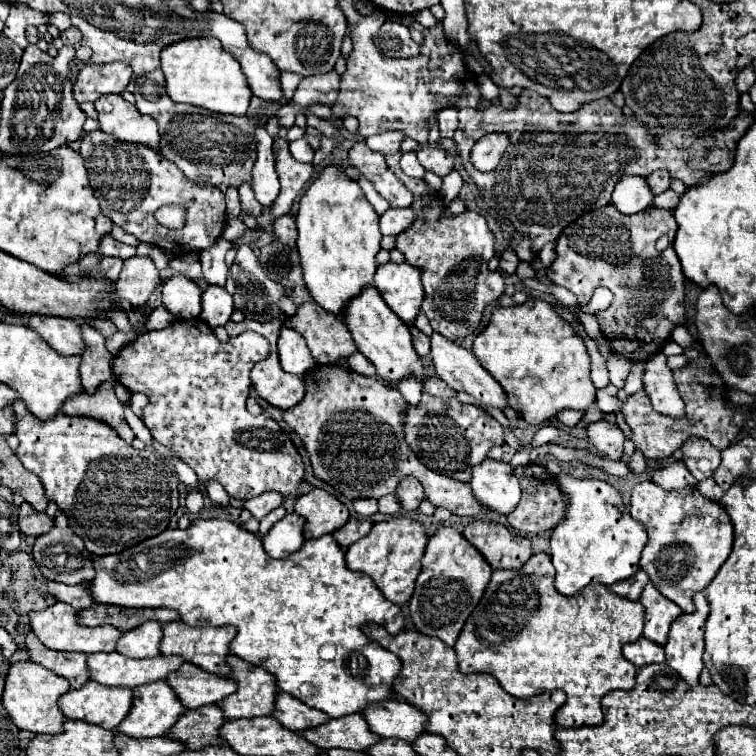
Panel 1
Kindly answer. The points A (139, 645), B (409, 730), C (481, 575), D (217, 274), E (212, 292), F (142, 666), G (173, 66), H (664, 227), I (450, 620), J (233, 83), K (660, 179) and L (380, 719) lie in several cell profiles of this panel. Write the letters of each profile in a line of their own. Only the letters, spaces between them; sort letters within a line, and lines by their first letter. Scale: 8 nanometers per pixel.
A
B L
C I
D
E
F
G J
H
K

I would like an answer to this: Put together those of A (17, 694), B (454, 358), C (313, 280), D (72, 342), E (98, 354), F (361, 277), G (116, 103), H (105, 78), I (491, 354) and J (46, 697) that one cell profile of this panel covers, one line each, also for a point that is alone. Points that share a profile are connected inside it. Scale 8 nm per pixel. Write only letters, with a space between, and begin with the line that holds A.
A J
B
C F
D
E
G
H
I

